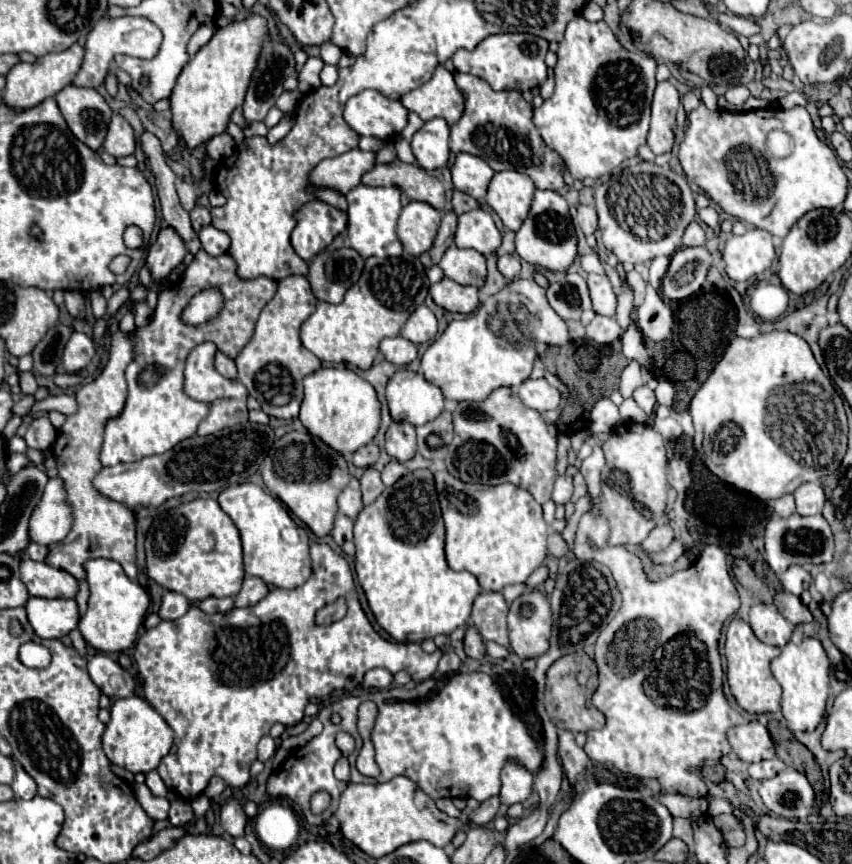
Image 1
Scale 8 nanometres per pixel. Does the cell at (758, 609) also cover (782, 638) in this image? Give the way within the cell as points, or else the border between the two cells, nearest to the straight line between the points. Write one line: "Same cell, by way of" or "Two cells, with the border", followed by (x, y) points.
Same cell, by way of (779, 634)

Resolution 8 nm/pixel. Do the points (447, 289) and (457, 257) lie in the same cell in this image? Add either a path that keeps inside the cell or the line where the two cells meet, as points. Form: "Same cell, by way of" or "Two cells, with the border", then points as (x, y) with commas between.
Two cells, with the border (444, 277), (450, 278), (453, 282), (463, 286), (474, 286), (481, 292)

